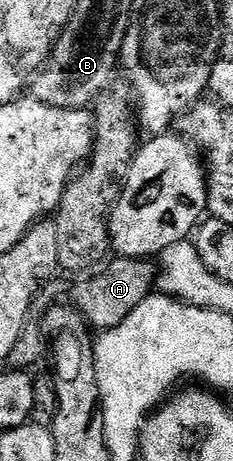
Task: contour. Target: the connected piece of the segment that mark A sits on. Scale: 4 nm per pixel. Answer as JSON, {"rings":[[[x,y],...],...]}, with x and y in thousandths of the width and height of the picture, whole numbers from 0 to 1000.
{"rings":[[[498,557],[451,568],[408,592],[348,603],[361,607],[330,618],[305,655],[361,685],[382,711],[412,716],[416,709],[416,720],[442,722],[524,705],[524,696],[541,696],[541,688],[558,688],[558,679],[575,679],[575,670],[657,638],[674,581],[644,573],[635,562]]]}

